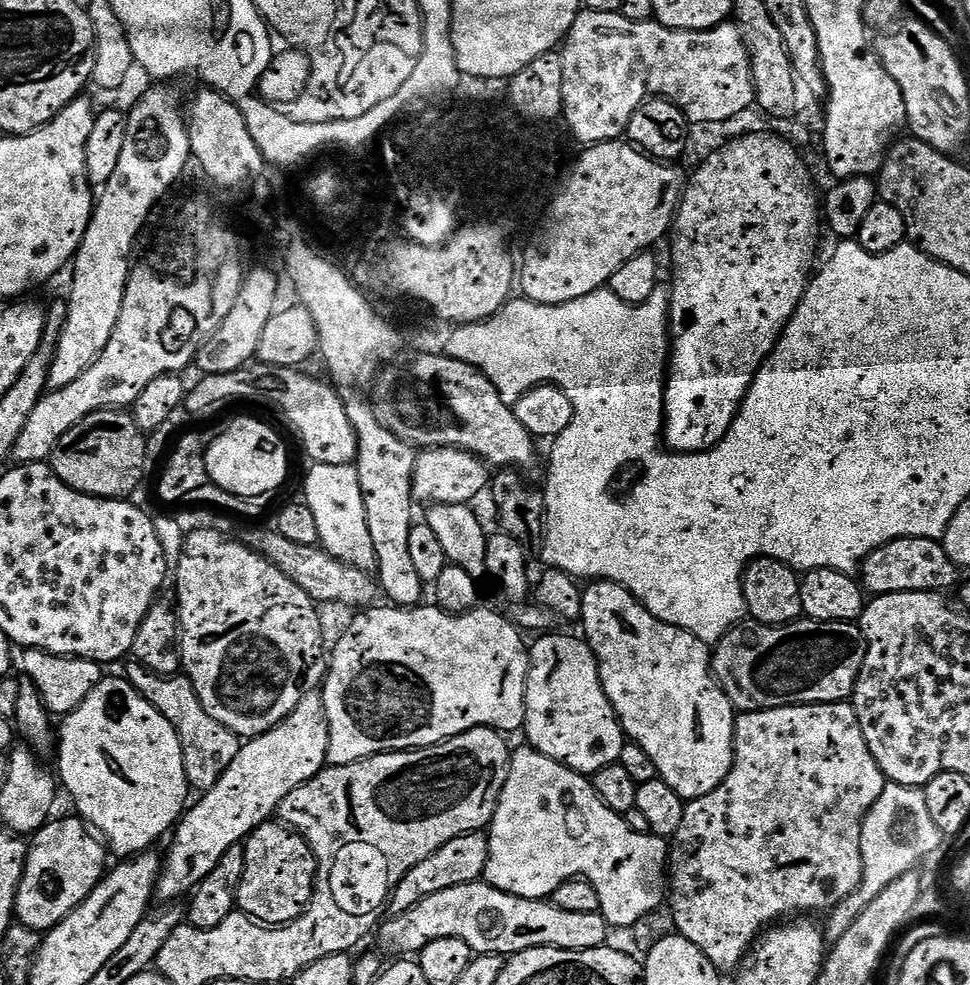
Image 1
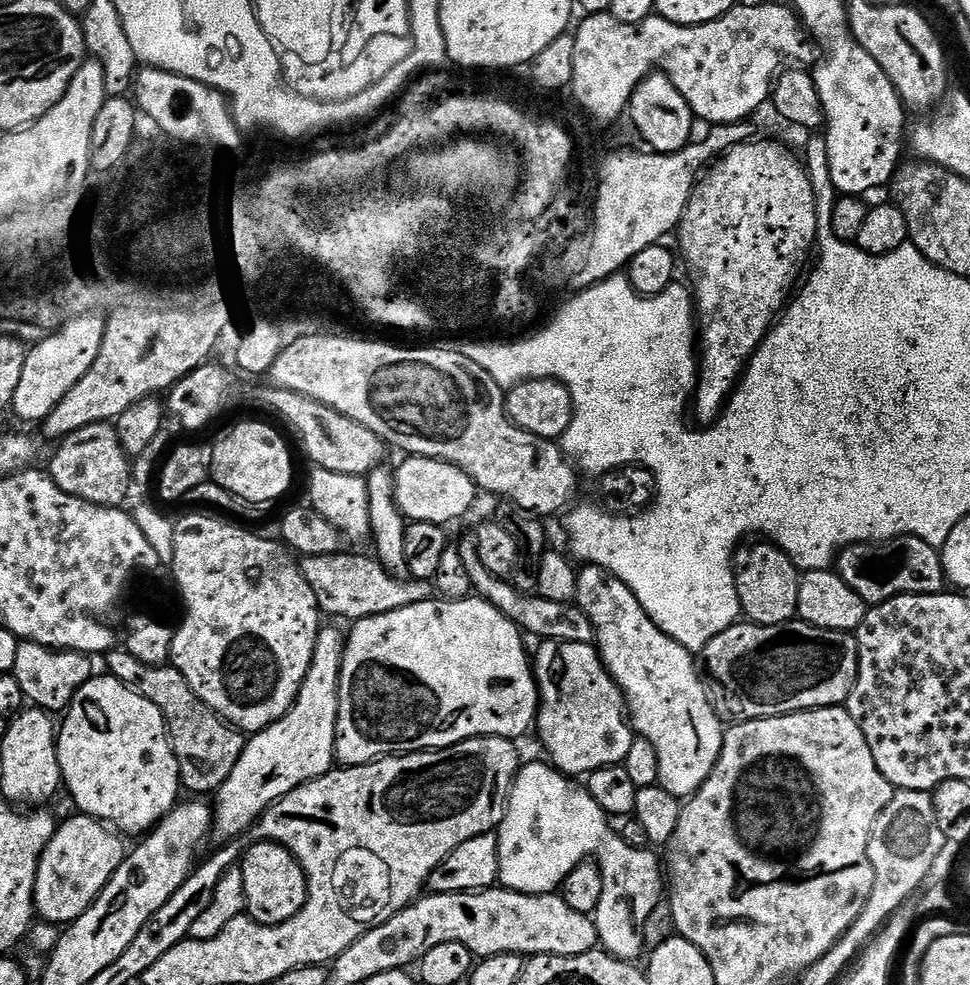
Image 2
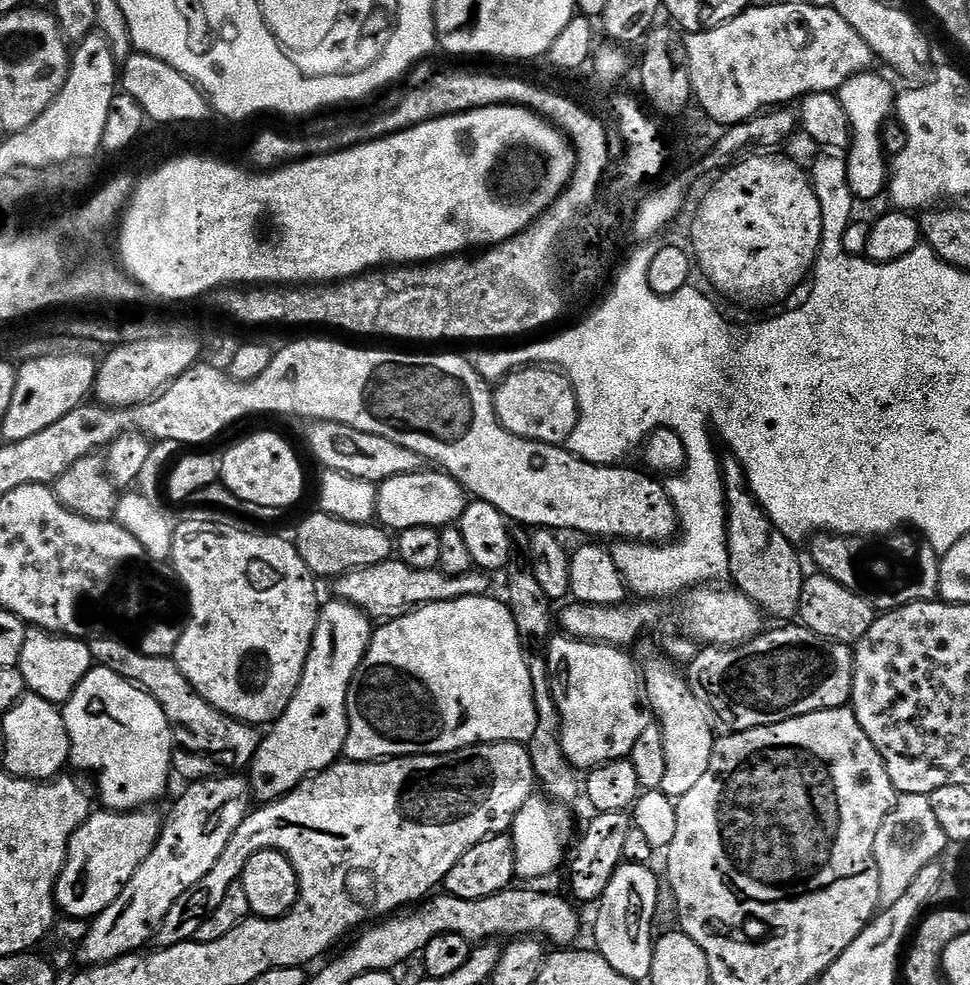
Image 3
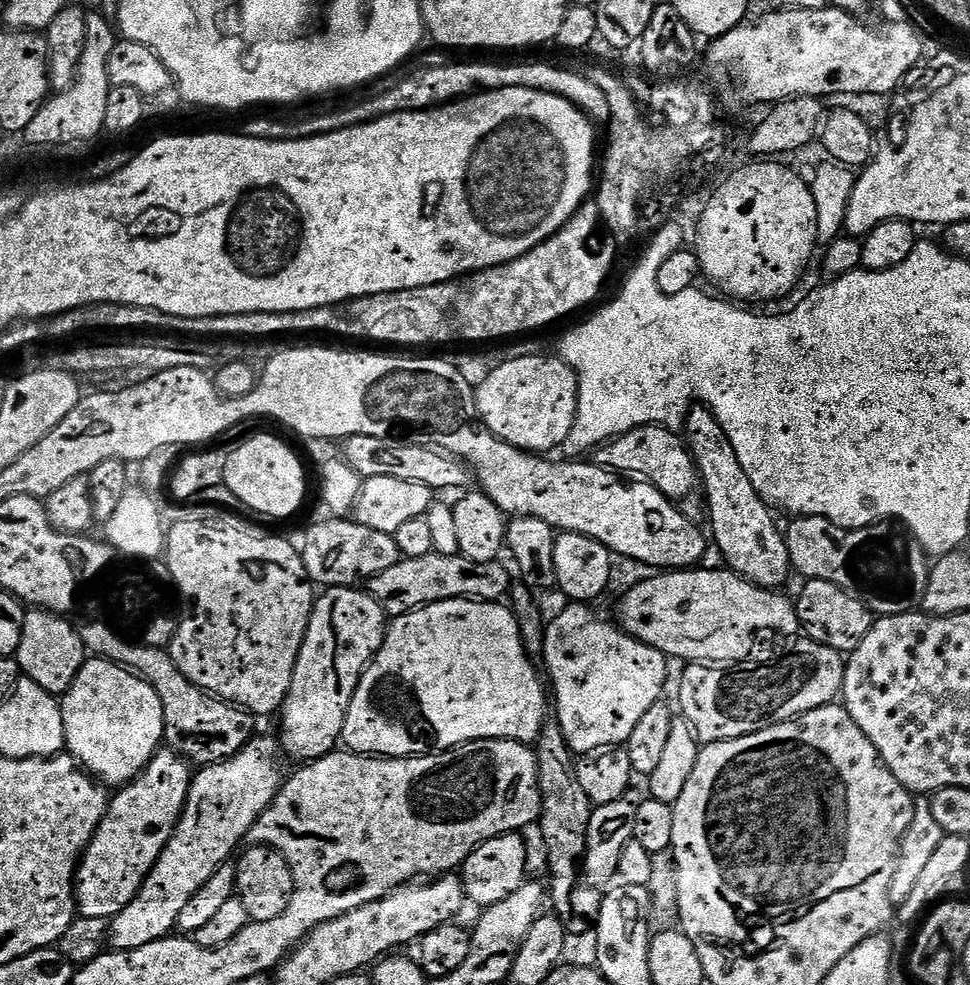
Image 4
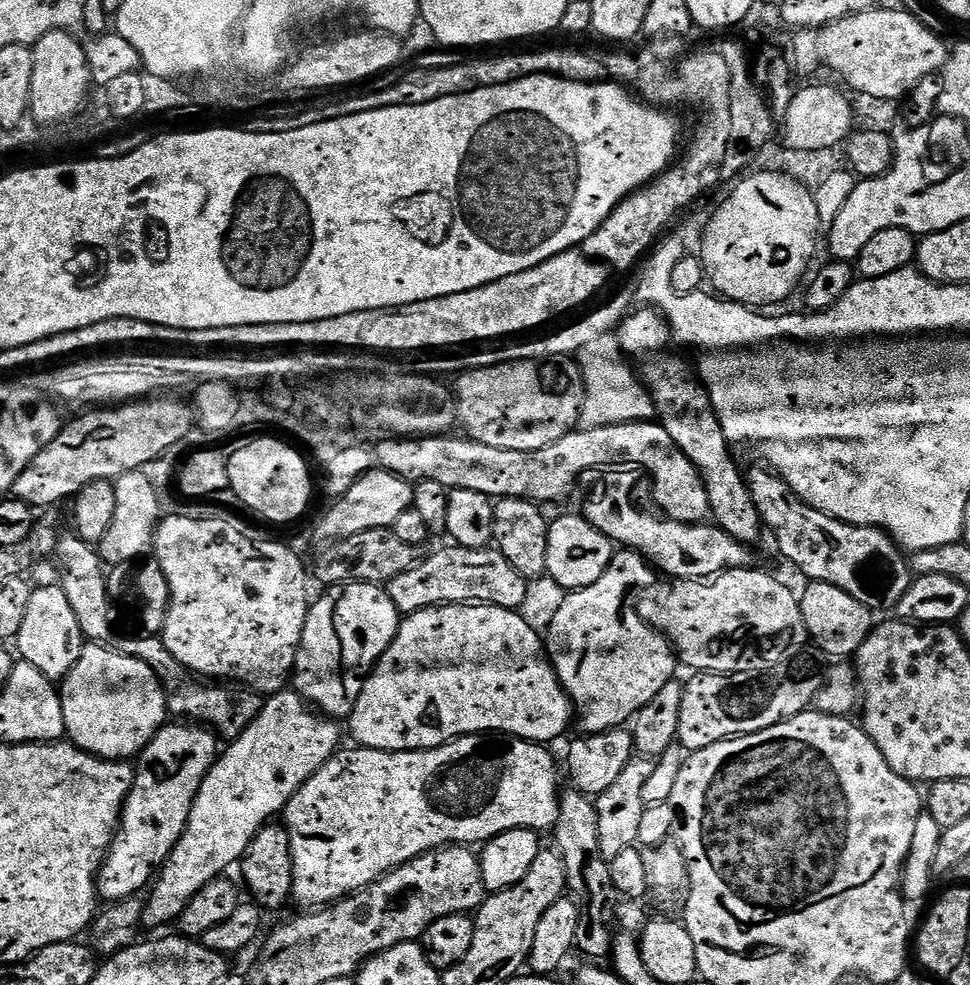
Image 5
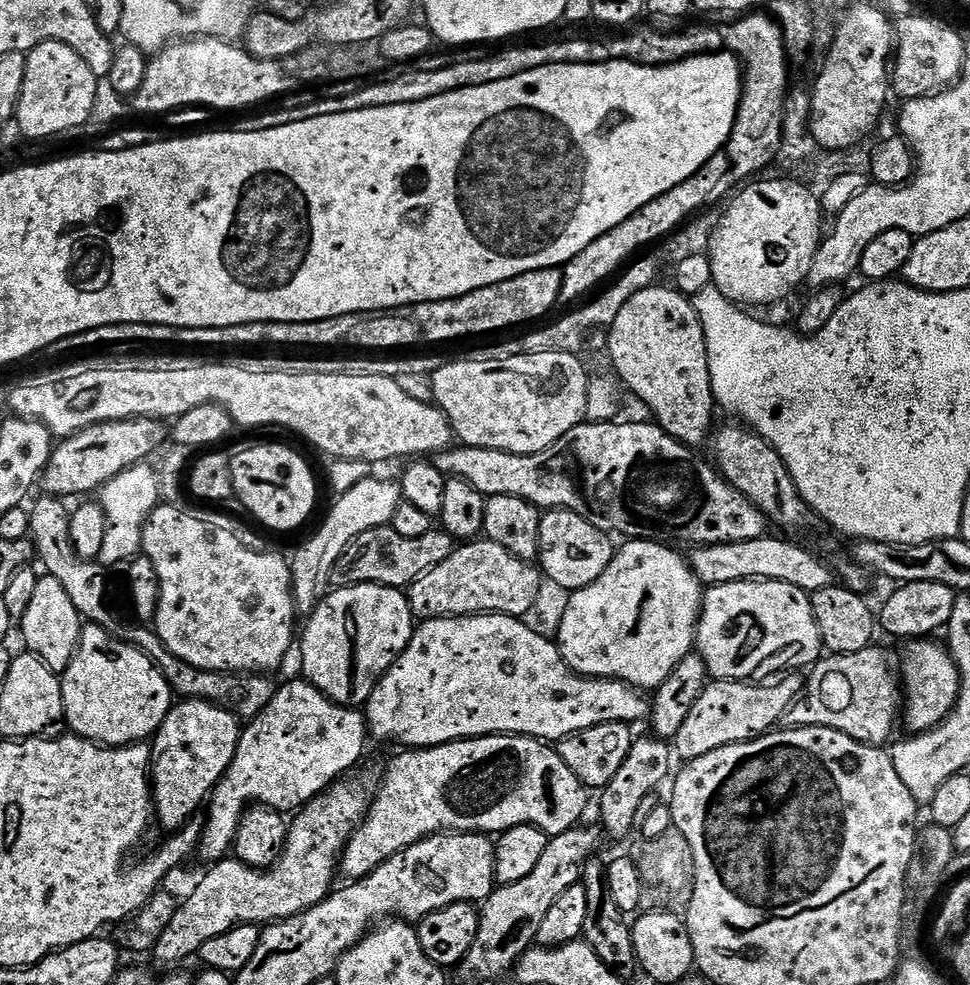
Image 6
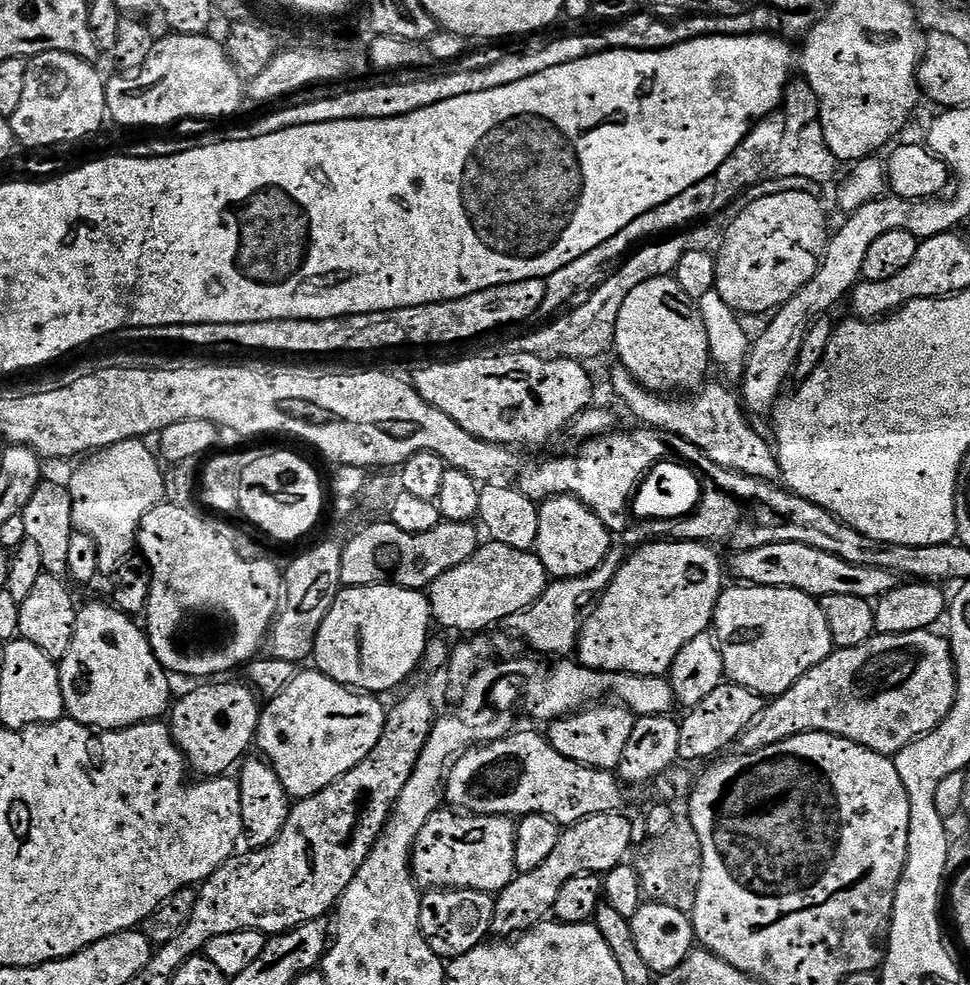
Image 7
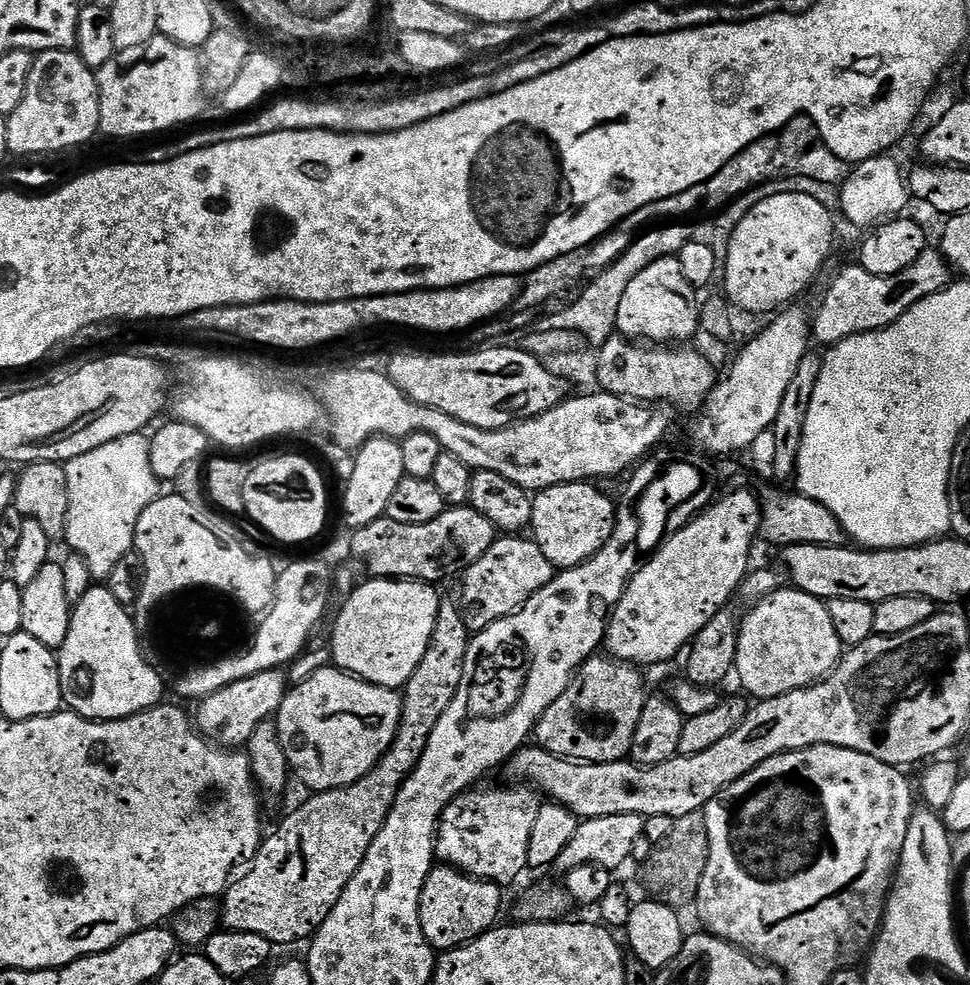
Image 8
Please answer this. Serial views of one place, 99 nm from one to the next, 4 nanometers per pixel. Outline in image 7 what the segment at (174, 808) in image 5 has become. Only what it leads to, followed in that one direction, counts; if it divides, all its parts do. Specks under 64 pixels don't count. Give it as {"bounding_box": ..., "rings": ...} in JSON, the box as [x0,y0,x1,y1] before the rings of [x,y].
{"bounding_box":[170,682,262,778],"rings":[[[224,682],[201,683],[204,684],[201,688],[196,688],[193,692],[186,693],[180,701],[177,699],[170,708],[172,736],[180,747],[180,753],[186,757],[187,767],[191,771],[193,768],[198,774],[197,777],[200,778],[220,778],[231,773],[228,771],[232,767],[235,769],[249,755],[248,747],[250,749],[253,747],[256,731],[258,731],[262,704],[257,693],[242,682],[241,684],[220,683]]]}

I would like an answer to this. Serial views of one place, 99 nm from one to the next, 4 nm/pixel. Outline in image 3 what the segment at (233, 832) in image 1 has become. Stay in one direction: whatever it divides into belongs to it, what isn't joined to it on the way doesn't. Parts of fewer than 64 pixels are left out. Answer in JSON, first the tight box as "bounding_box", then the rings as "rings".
{"bounding_box":[250,599,374,801],"rings":[[[329,599],[320,609],[320,617],[314,630],[312,649],[306,658],[306,666],[302,670],[302,678],[298,682],[298,690],[294,698],[290,698],[290,706],[271,725],[269,736],[265,735],[252,755],[250,769],[250,792],[257,801],[278,800],[287,792],[293,792],[302,781],[324,772],[329,766],[341,759],[344,742],[348,733],[348,691],[352,685],[356,671],[368,652],[374,631],[373,621],[360,608],[348,604],[345,600]]]}

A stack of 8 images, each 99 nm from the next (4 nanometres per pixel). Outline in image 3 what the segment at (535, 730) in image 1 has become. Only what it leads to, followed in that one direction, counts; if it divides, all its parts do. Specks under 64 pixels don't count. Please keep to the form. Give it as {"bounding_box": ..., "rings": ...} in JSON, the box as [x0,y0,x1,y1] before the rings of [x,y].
{"bounding_box":[548,634,650,770],"rings":[[[563,634],[553,635],[548,641],[548,676],[552,679],[552,693],[560,715],[562,750],[577,770],[591,770],[599,764],[608,764],[611,760],[631,757],[634,742],[638,742],[642,730],[650,726],[649,713],[642,703],[642,676],[638,664],[636,668],[635,662],[624,652],[627,651],[620,646],[573,640]]]}

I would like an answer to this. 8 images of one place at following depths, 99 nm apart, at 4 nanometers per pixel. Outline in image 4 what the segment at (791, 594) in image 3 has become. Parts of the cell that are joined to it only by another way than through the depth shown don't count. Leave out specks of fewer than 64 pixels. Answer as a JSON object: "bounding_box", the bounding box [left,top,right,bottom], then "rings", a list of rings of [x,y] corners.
{"bounding_box":[682,406,794,589],"rings":[[[693,406],[682,436],[708,495],[708,520],[712,523],[710,536],[715,551],[717,548],[724,555],[723,563],[743,580],[760,588],[783,589],[788,575],[794,572],[785,533],[776,525],[773,509],[760,497],[758,490],[754,490],[754,482],[746,478],[746,470],[742,470],[742,462],[738,462],[738,454],[734,454],[726,430],[722,430],[716,415],[706,406]]]}

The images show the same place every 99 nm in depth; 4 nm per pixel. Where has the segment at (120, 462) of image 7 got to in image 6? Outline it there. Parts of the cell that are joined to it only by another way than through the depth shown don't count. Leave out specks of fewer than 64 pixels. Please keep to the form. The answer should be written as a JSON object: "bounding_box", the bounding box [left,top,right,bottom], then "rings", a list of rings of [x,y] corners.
{"bounding_box":[98,462,161,566],"rings":[[[145,462],[122,470],[122,474],[118,474],[99,489],[98,503],[105,512],[105,521],[108,524],[98,559],[101,565],[114,566],[118,562],[126,562],[141,555],[144,527],[150,514],[161,503],[160,477],[157,469],[152,469],[150,465],[151,463]]]}

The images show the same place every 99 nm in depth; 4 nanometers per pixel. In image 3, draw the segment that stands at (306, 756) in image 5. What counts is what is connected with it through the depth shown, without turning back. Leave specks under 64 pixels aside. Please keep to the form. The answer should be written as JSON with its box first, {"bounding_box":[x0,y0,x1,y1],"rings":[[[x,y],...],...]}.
{"bounding_box":[78,774,250,965],"rings":[[[224,774],[219,778],[192,782],[187,785],[188,789],[177,798],[172,813],[167,813],[162,834],[158,838],[154,850],[150,850],[146,862],[142,862],[142,866],[138,866],[138,870],[134,870],[134,878],[130,878],[130,882],[126,882],[122,894],[118,894],[118,898],[114,898],[114,902],[110,902],[110,906],[106,906],[106,910],[102,910],[102,914],[95,916],[89,923],[88,933],[81,942],[78,953],[79,959],[85,960],[83,962],[85,965],[108,964],[120,956],[139,953],[145,947],[143,944],[147,940],[149,943],[155,937],[166,914],[170,914],[170,906],[174,906],[174,902],[178,902],[178,898],[182,898],[182,894],[186,890],[190,890],[195,884],[202,882],[202,878],[206,878],[206,874],[210,874],[214,862],[218,862],[218,858],[226,848],[226,842],[230,842],[230,838],[234,838],[234,830],[238,830],[238,826],[250,811],[250,803],[248,804],[248,800],[250,801],[249,781],[245,777],[243,780],[242,777],[234,775],[236,774]]]}

